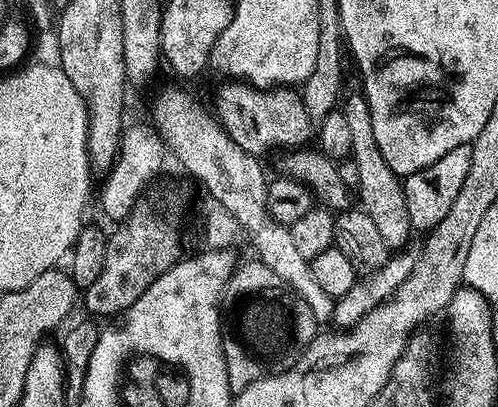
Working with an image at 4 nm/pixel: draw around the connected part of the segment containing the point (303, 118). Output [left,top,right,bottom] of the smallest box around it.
[215,82,313,157]

